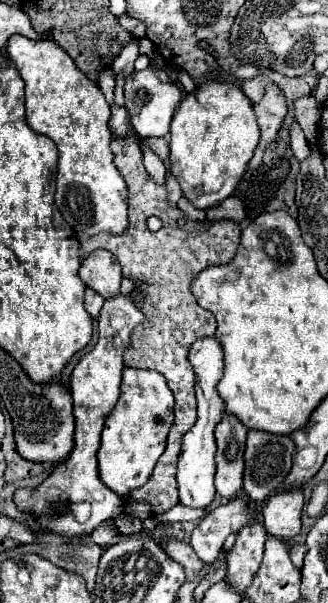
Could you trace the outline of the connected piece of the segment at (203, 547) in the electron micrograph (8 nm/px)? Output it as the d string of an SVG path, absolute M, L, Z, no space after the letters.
M239 495L227 505L213 509L207 517L199 521L199 525L191 533L191 547L203 559L203 563L213 563L223 549L225 539L231 533L237 533L247 523L253 523L259 511L249 505L247 495Z

